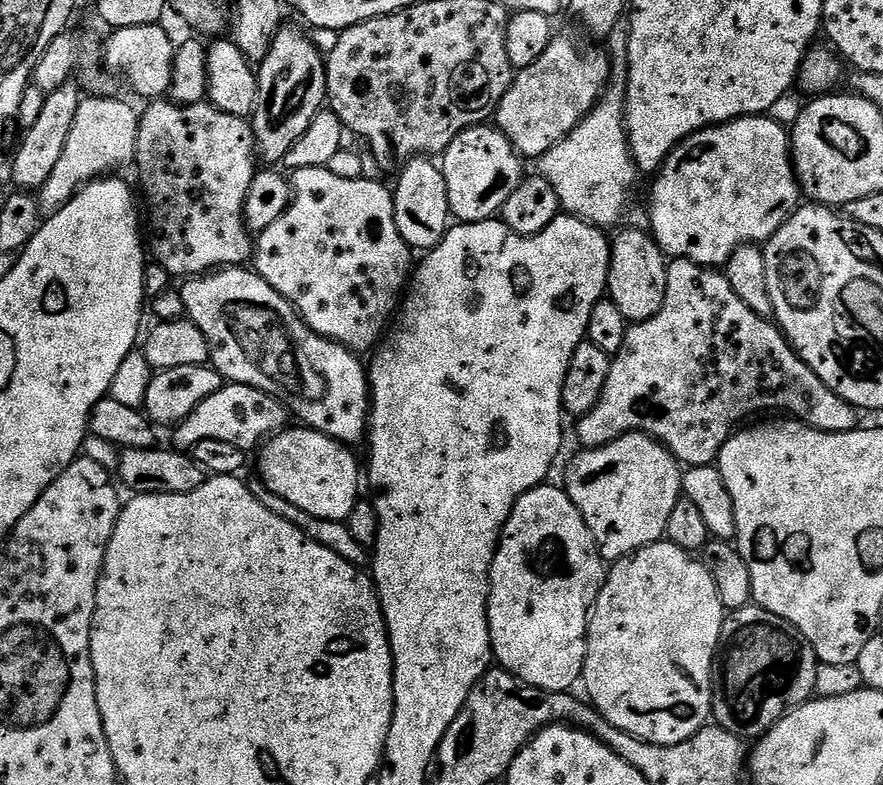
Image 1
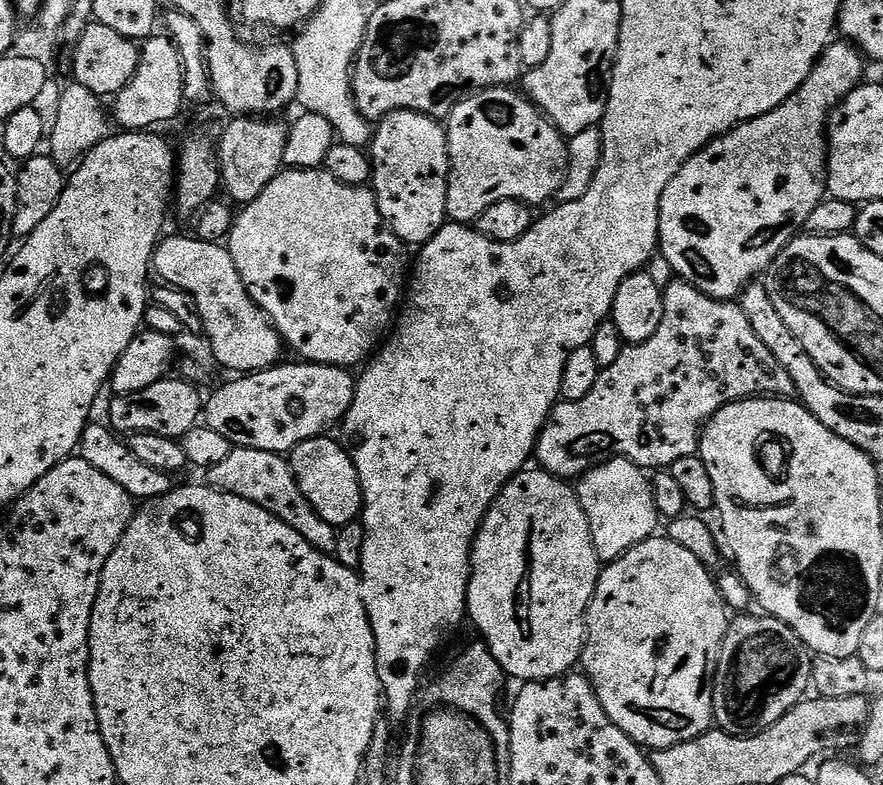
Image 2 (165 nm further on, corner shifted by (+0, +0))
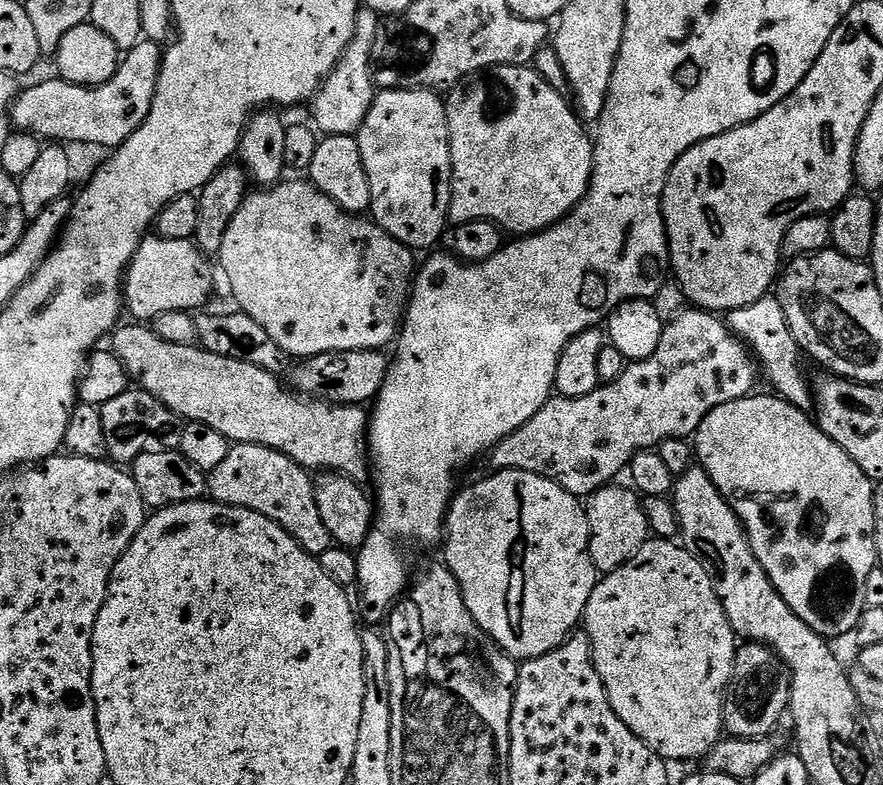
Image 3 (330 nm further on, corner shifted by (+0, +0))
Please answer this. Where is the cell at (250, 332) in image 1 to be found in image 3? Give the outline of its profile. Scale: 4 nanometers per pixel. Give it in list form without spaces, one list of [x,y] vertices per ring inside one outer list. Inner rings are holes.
[[[156,234],[145,236],[124,274],[124,306],[127,315],[132,315],[129,317],[136,322],[151,322],[158,314],[166,314],[170,310],[192,312],[203,309],[207,305],[204,303],[212,296],[212,272],[208,264],[209,257],[192,240],[165,240]]]

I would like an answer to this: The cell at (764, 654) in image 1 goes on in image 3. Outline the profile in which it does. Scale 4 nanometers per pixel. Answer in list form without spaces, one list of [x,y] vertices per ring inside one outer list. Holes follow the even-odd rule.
[[[744,642],[736,649],[736,661],[732,677],[728,683],[728,691],[724,694],[724,726],[727,735],[741,740],[758,740],[772,734],[776,723],[785,719],[792,699],[792,677],[788,674],[788,668],[784,665],[784,659],[774,648],[766,644]]]

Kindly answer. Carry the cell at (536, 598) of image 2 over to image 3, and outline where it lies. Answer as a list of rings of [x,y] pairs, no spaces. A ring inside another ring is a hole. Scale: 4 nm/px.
[[[506,468],[496,470],[485,480],[472,484],[469,488],[461,487],[453,495],[452,503],[448,506],[448,518],[446,521],[446,539],[443,541],[444,548],[443,563],[454,574],[458,586],[462,590],[462,598],[466,602],[466,610],[478,622],[478,626],[502,649],[517,662],[525,660],[536,660],[540,656],[550,654],[559,644],[564,643],[569,634],[577,631],[578,625],[584,619],[584,611],[590,602],[590,594],[596,588],[598,573],[594,562],[588,553],[588,539],[591,530],[588,529],[588,513],[585,505],[574,494],[570,494],[562,486],[558,486],[550,478],[542,478],[538,474],[530,474],[526,470],[517,468]]]

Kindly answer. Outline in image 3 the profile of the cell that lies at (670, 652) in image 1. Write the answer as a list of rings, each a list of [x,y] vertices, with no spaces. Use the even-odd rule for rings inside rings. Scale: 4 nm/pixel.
[[[659,538],[649,539],[648,543],[642,545],[621,568],[597,579],[596,588],[590,594],[590,602],[584,611],[582,628],[592,647],[592,661],[598,670],[598,678],[602,678],[602,686],[610,698],[610,706],[614,710],[614,714],[618,714],[618,718],[622,718],[622,722],[626,722],[626,726],[630,726],[630,730],[635,736],[639,740],[646,741],[666,762],[696,760],[699,756],[700,759],[707,757],[708,753],[712,751],[712,747],[722,739],[722,733],[725,731],[724,694],[728,691],[728,683],[734,670],[738,647],[738,637],[732,631],[730,622],[726,618],[709,569],[705,568],[697,557],[691,556],[687,548],[679,543]]]

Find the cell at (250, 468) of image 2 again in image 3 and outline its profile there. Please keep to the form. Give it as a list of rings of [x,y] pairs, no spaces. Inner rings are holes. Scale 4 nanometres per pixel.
[[[233,443],[229,447],[226,459],[215,470],[207,473],[207,478],[207,495],[217,504],[229,504],[235,508],[254,510],[258,514],[270,518],[275,524],[285,528],[311,556],[318,558],[327,548],[333,547],[334,541],[330,530],[326,530],[326,522],[322,522],[322,514],[318,514],[313,477],[300,465],[294,463],[290,458],[286,458],[286,454],[261,444]]]

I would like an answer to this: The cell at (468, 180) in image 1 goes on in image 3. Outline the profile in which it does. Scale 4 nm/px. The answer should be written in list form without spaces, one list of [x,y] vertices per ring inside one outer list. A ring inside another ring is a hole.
[[[497,64],[496,67],[489,68],[483,74],[451,89],[447,93],[446,103],[448,105],[448,141],[452,155],[452,205],[448,215],[453,225],[465,224],[471,220],[489,220],[505,233],[513,232],[511,234],[513,237],[530,236],[534,232],[543,232],[544,229],[551,228],[553,224],[560,223],[587,194],[588,184],[592,181],[593,137],[584,129],[587,128],[585,121],[580,119],[575,107],[566,99],[565,93],[554,90],[554,86],[546,82],[546,78],[536,73],[535,67],[523,64]]]

